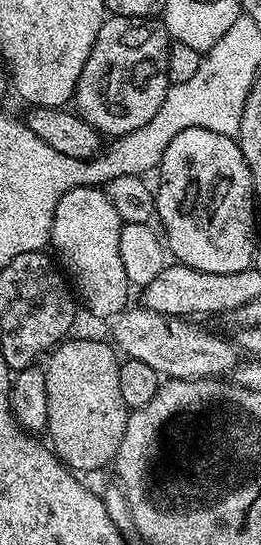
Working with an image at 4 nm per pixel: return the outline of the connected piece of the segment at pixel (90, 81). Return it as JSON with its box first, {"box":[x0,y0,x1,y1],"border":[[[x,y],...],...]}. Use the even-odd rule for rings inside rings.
{"box":[74,18,172,133],"border":[[[104,18],[89,61],[77,81],[74,110],[101,133],[107,133],[110,127],[123,127],[119,129],[129,132],[153,121],[153,113],[161,109],[161,101],[167,96],[167,54],[171,45],[172,40],[158,18]]]}

